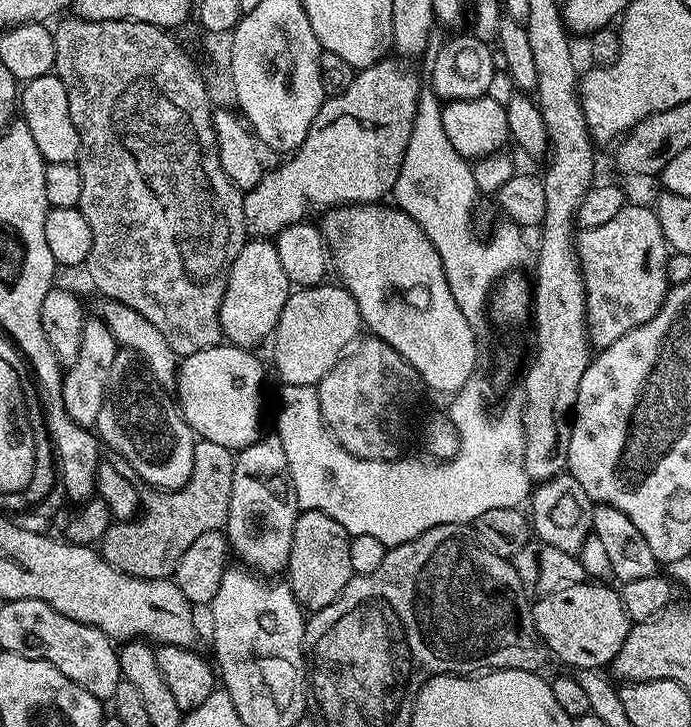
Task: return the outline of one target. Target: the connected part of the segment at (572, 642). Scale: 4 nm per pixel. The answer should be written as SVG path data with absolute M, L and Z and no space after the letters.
M585 582L566 586L535 601L532 617L538 634L549 653L569 664L569 669L603 669L611 665L612 659L622 650L622 642L626 642L633 621L628 619L619 591L608 587L612 586L604 582Z

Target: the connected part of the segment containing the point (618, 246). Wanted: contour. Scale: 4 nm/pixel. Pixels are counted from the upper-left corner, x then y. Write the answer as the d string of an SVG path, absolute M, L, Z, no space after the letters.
M632 202L625 203L624 208L618 210L618 218L610 218L610 222L602 226L583 229L575 237L575 242L576 257L580 259L580 272L584 275L588 339L593 349L609 348L630 330L650 322L650 318L654 318L654 314L658 314L658 310L663 306L670 287L670 249L655 211L651 207L643 208L642 205Z

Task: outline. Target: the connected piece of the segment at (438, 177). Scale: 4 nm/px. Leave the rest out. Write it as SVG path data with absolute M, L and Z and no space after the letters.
M421 87L410 140L391 195L396 196L395 207L412 216L414 222L422 226L434 250L438 250L450 294L454 294L454 302L458 302L462 314L466 314L466 318L476 326L486 316L494 285L501 276L523 269L527 260L529 263L530 252L528 256L525 233L519 224L503 222L493 230L489 240L479 240L472 233L472 207L478 197L472 164L458 154L454 146L450 146L450 138L446 138L446 130L442 126L441 107L442 101L431 87Z

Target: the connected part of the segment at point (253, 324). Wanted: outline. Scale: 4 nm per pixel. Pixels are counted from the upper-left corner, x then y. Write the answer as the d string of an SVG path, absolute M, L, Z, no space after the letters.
M252 238L244 243L242 246L242 250L236 255L234 258L234 262L228 265L226 269L226 279L223 281L224 285L224 297L220 302L220 331L222 333L223 339L227 341L227 343L235 344L238 348L246 348L249 350L255 349L255 344L260 344L269 339L276 331L276 323L278 322L278 318L282 314L282 306L286 306L286 302L288 301L288 297L290 295L290 285L288 279L286 278L286 270L282 270L282 261L278 258L278 250L276 249L275 243L271 239L268 238Z

